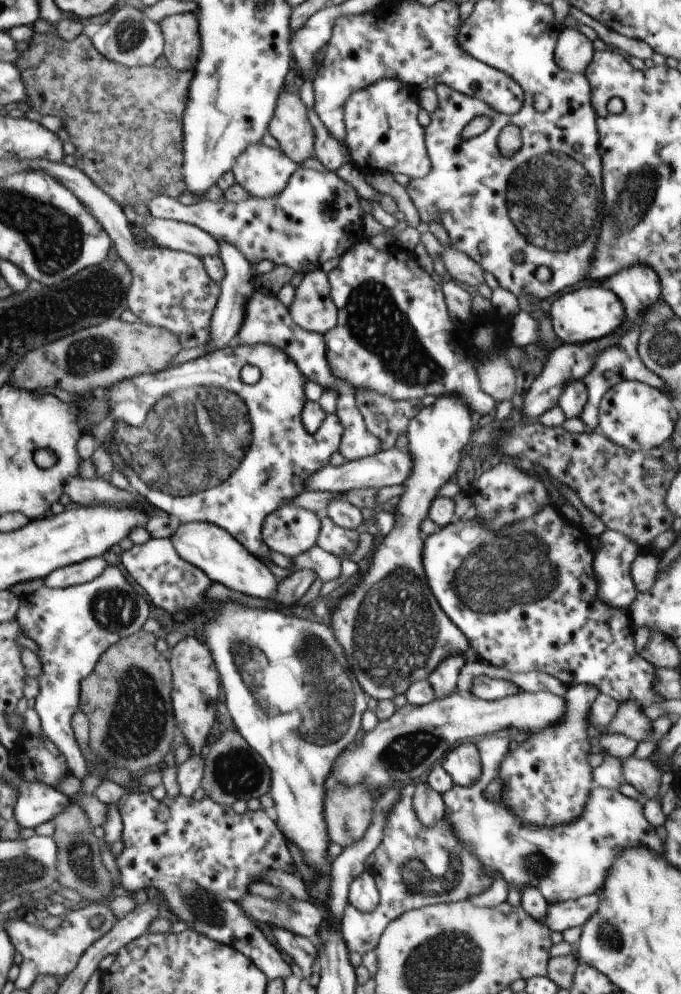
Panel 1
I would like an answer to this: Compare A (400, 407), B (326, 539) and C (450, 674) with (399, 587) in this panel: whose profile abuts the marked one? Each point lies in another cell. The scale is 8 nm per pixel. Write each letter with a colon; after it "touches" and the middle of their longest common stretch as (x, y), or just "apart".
A: touches (411, 418)
B: apart
C: touches (443, 659)

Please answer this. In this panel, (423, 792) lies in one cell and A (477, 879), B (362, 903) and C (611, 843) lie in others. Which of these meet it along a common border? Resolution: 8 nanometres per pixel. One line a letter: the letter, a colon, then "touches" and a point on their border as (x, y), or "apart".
A: touches (417, 815)
B: apart
C: touches (443, 805)

